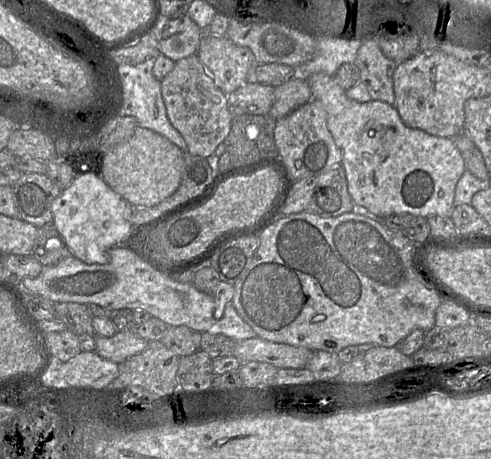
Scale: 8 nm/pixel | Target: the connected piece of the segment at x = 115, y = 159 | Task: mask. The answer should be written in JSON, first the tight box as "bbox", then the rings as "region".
{"bbox":[101,126,184,207],"region":[[[138,126],[132,137],[103,155],[101,169],[105,183],[129,204],[153,207],[174,194],[180,186],[184,171],[184,151],[166,137]]]}

